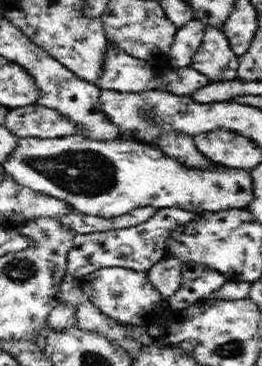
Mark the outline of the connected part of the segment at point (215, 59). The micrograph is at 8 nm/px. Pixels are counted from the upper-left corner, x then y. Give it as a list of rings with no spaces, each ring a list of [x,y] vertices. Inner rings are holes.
[[[209,25],[201,46],[191,56],[190,66],[211,83],[235,79],[237,64],[238,56],[231,50],[225,33]]]

